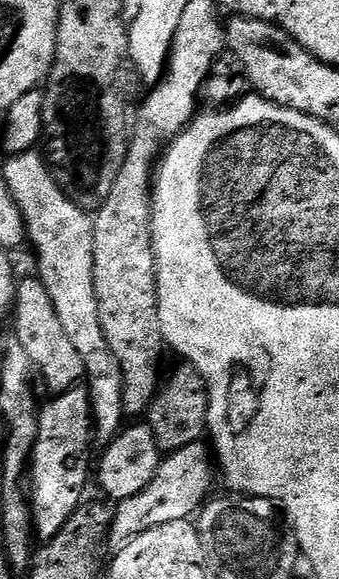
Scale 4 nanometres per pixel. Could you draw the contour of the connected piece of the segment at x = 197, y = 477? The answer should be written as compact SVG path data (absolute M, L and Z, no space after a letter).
M197 442L188 444L179 452L169 452L163 457L146 490L134 494L134 498L126 498L115 505L110 525L110 536L116 542L132 540L138 534L150 530L159 524L171 520L186 520L209 499L208 491L212 488L212 472L214 476L214 460L207 447Z

